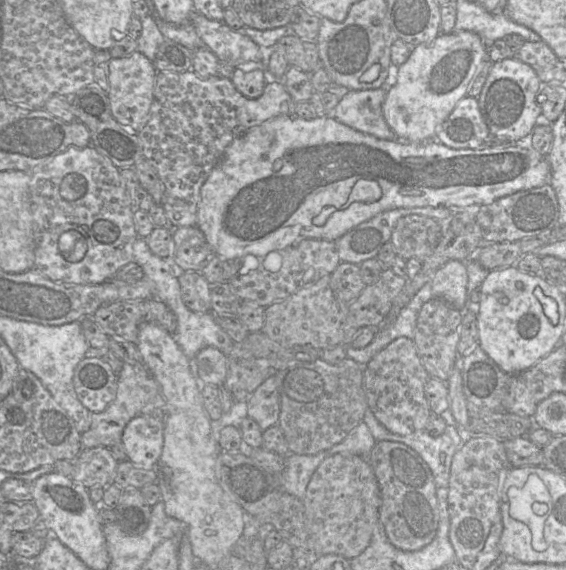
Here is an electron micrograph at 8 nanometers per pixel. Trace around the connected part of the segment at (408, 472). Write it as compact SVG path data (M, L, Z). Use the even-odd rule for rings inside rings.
M377 441L372 448L368 462L376 477L380 491L379 522L384 526L390 543L399 550L418 551L430 544L438 530L439 512L436 496L437 486L429 466L410 447L400 442Z

